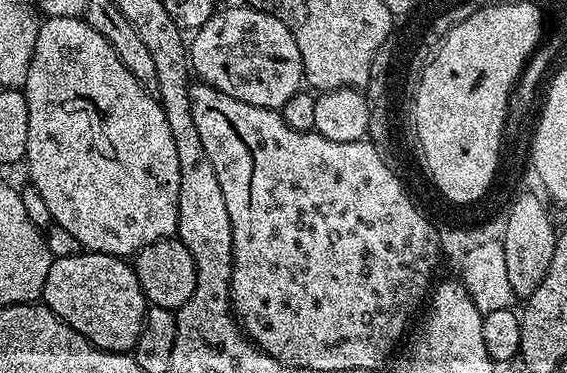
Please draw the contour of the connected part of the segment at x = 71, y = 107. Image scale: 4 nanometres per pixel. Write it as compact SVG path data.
M46 17L37 27L35 52L31 56L31 64L27 68L27 80L23 87L27 100L27 152L24 165L29 166L28 181L37 189L39 196L47 203L47 212L51 212L54 223L62 226L79 240L79 244L94 254L115 254L133 256L147 244L157 242L161 238L172 238L177 232L177 205L179 204L179 152L175 152L175 140L171 137L171 128L167 124L167 116L163 112L160 101L147 91L146 83L135 80L127 68L123 68L123 60L115 52L115 48L95 28L86 24L84 17L51 18Z

